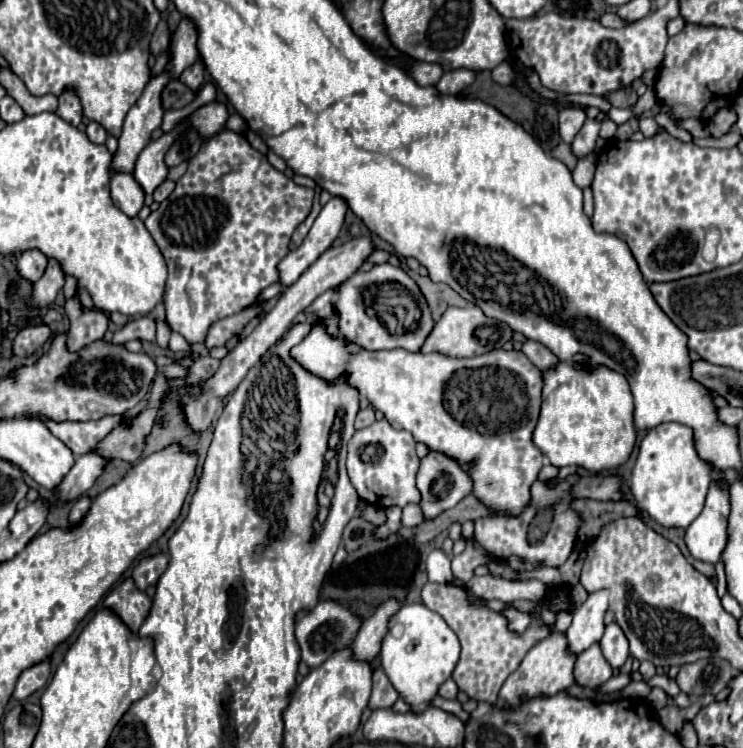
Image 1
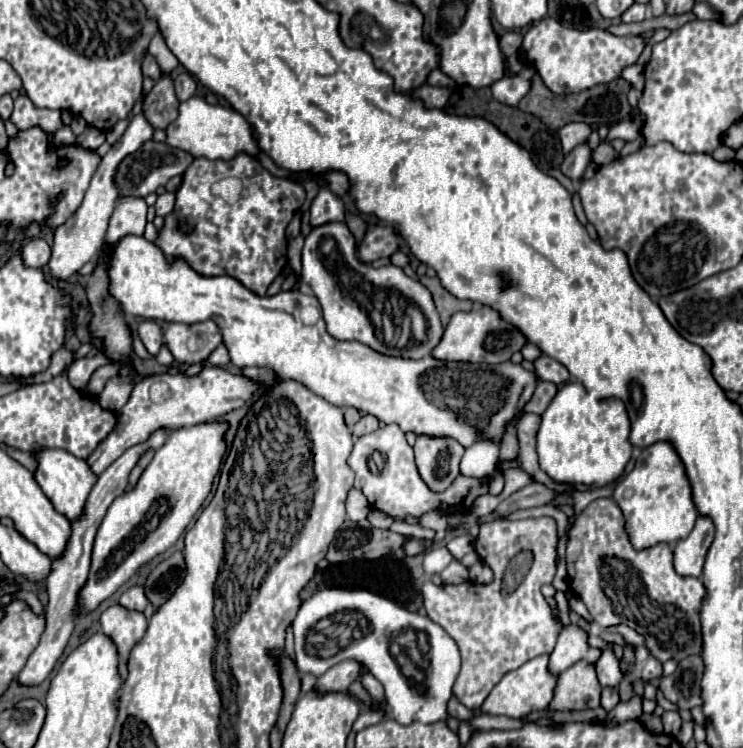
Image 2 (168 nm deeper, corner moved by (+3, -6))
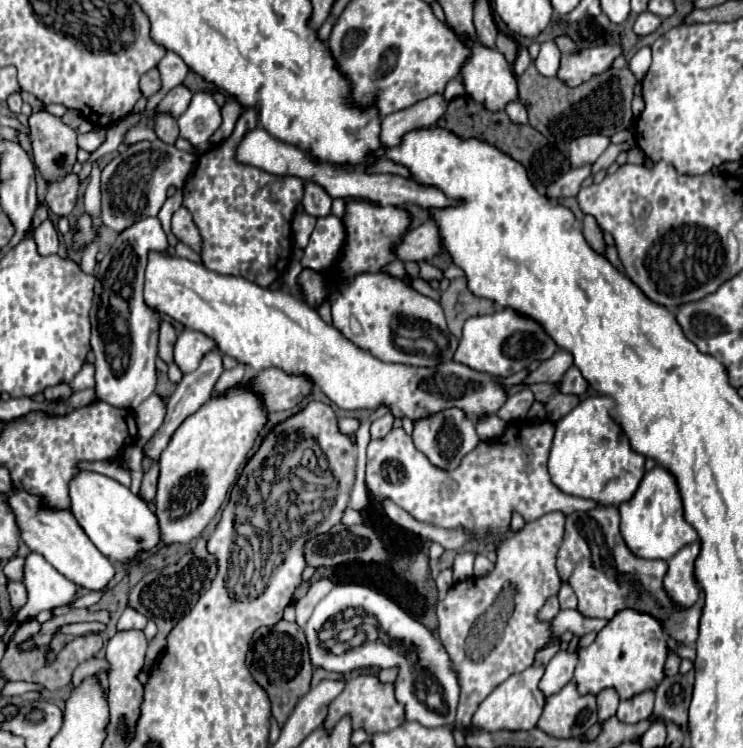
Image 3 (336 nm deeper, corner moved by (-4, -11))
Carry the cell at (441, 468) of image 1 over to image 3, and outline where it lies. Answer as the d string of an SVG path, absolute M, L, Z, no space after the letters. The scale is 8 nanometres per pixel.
M442 411L440 415L428 417L428 419L420 419L420 423L414 423L414 445L418 451L422 451L432 465L436 465L438 469L444 471L452 471L458 469L462 463L462 457L468 455L470 451L474 451L480 443L480 437L476 433L476 425L470 419L464 419L462 411Z

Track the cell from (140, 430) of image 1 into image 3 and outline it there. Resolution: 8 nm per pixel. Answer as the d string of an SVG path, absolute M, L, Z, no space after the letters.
M154 463L142 477L142 487L140 487L140 497L150 503L156 495L156 479L158 479L158 465Z

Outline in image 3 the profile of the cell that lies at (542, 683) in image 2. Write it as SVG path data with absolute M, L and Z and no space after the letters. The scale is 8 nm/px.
M532 665L528 669L524 669L522 673L516 673L512 677L508 677L502 685L498 685L478 707L478 711L472 717L472 725L474 727L484 727L486 731L500 731L500 729L522 729L528 731L532 727L536 727L544 705L546 705L546 695L540 691L538 683L544 675L544 665Z

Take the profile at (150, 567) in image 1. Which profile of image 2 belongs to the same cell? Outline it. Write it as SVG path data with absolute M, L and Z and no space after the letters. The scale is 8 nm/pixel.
M133 586L133 588L129 588L125 594L121 594L119 604L125 606L127 610L143 612L145 606L147 606L147 598L145 598L145 594L143 594L143 588L141 588L141 586Z

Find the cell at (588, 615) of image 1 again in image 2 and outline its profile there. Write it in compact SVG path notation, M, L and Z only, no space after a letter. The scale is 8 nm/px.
M569 624L559 634L555 650L549 654L549 672L555 674L555 676L561 674L563 670L567 670L569 666L573 666L575 662L583 660L585 654L587 654L587 650L589 650L587 632L581 630L579 626Z

